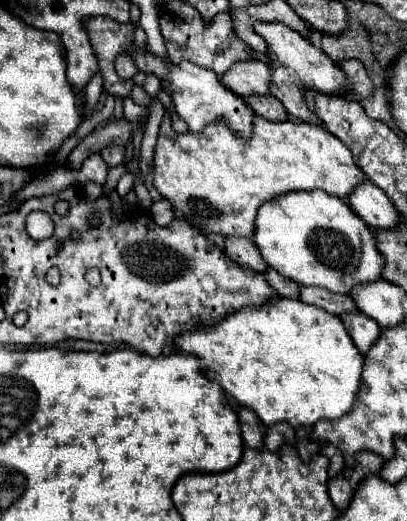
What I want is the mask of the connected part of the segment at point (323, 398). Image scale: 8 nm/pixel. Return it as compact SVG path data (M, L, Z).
M279 298L277 302L259 308L243 308L241 312L223 318L223 322L213 328L199 328L195 332L181 334L175 340L175 346L181 352L189 352L211 362L211 378L219 380L223 390L241 406L253 410L265 426L287 422L291 428L301 428L313 426L319 420L343 418L353 410L357 402L365 362L339 316L289 298Z

